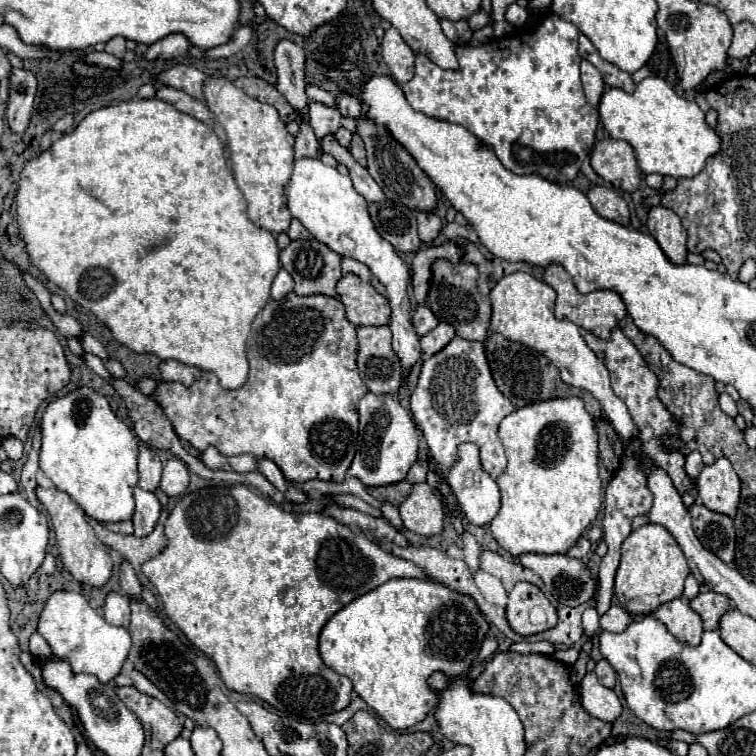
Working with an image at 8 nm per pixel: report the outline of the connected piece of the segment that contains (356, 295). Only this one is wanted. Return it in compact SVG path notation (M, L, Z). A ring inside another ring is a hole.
M344 274L336 284L338 296L346 308L346 318L354 326L384 326L390 318L390 306L384 296L380 296L370 282L362 282L356 274Z

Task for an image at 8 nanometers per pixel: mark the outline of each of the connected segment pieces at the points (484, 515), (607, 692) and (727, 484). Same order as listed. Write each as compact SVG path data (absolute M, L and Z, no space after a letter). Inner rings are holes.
M464 444L460 446L458 450L458 464L452 466L452 470L446 472L446 482L450 484L466 520L470 524L476 524L476 526L488 526L492 522L492 518L498 514L500 510L500 490L498 490L498 484L488 476L484 474L482 466L480 466L480 458L478 458L478 448L474 444Z
M588 672L580 682L580 704L590 716L604 722L614 722L622 712L616 692L602 686L594 672Z
M718 458L714 464L704 466L704 470L698 476L696 504L734 518L738 500L740 500L740 478L732 470L728 458Z

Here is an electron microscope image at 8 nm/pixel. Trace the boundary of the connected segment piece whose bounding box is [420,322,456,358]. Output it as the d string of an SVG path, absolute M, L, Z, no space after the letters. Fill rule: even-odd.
M440 322L432 332L420 336L420 346L422 346L424 356L428 358L428 356L440 352L454 336L456 336L454 328L450 324L446 324L446 322Z

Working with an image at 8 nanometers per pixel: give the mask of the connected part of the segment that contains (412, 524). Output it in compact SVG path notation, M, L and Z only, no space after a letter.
M414 484L412 494L400 504L406 530L420 536L434 536L444 530L444 506L428 484Z

